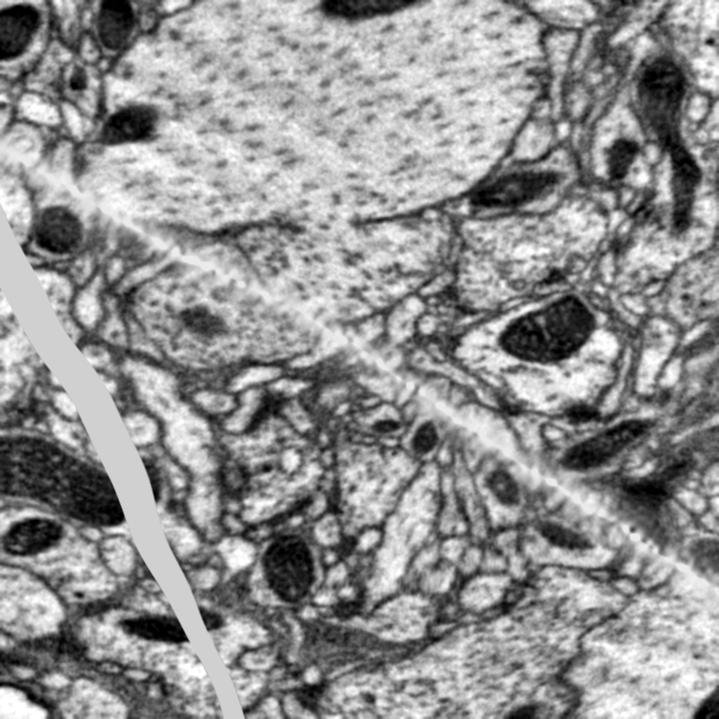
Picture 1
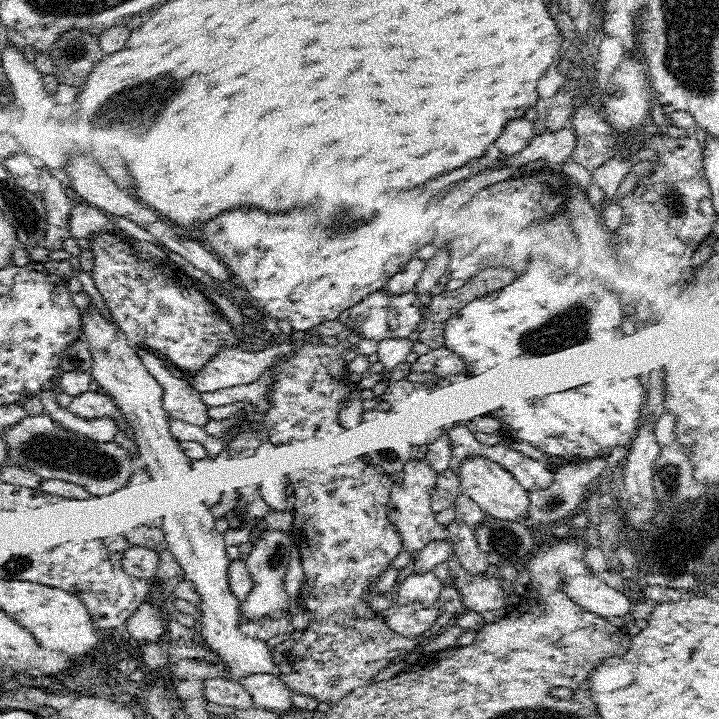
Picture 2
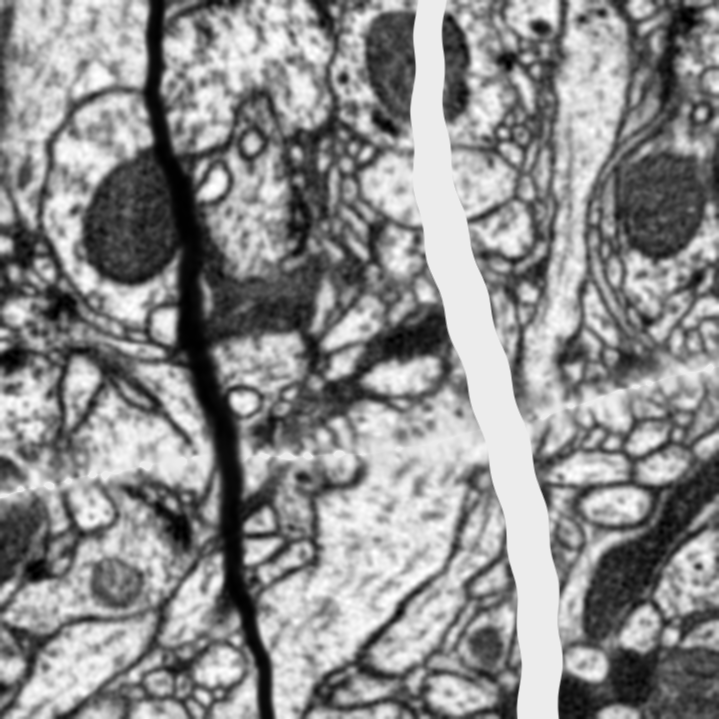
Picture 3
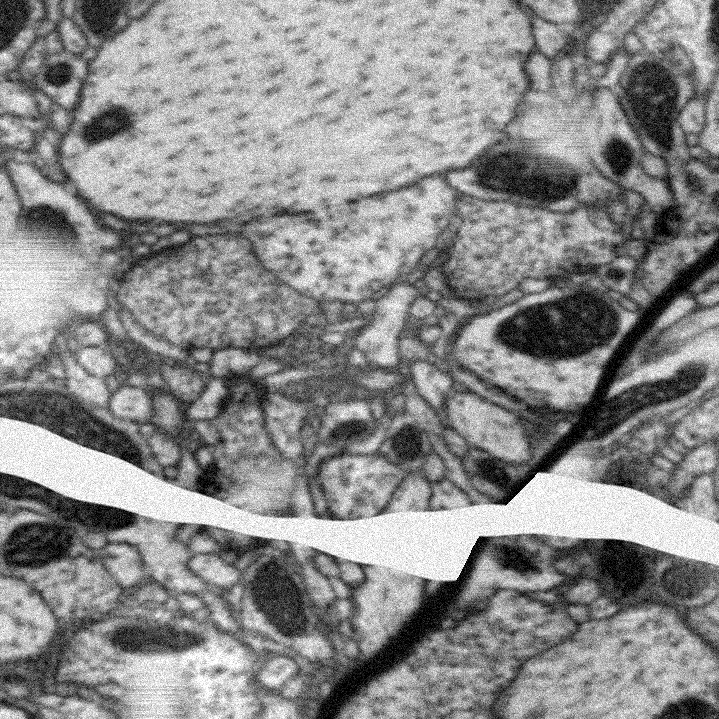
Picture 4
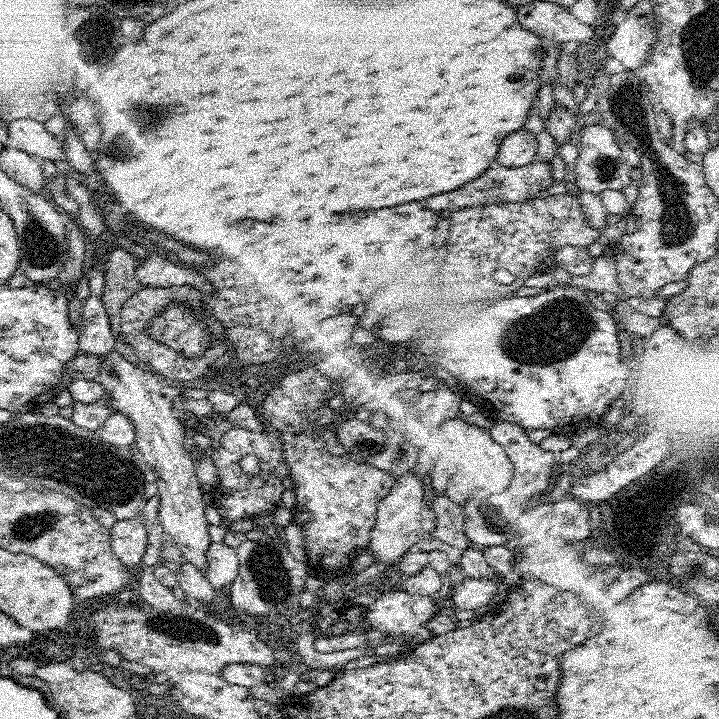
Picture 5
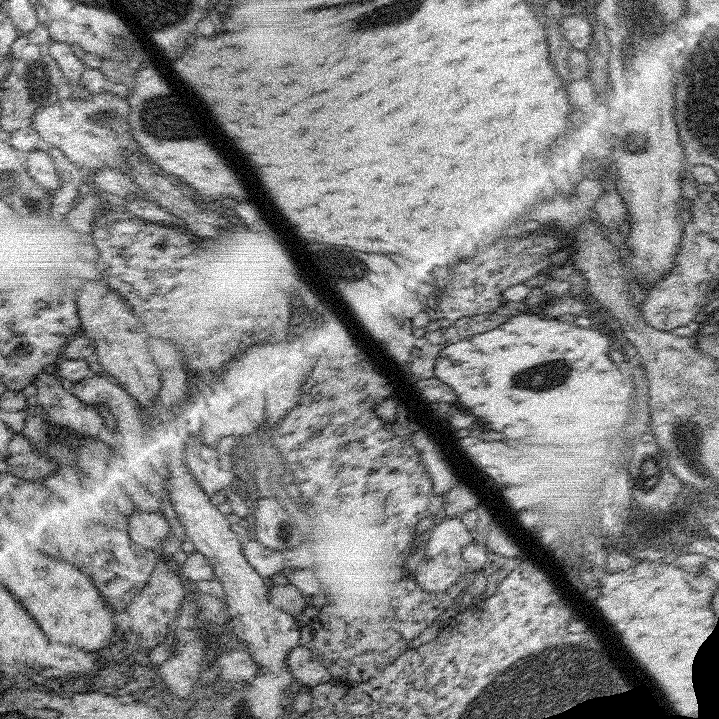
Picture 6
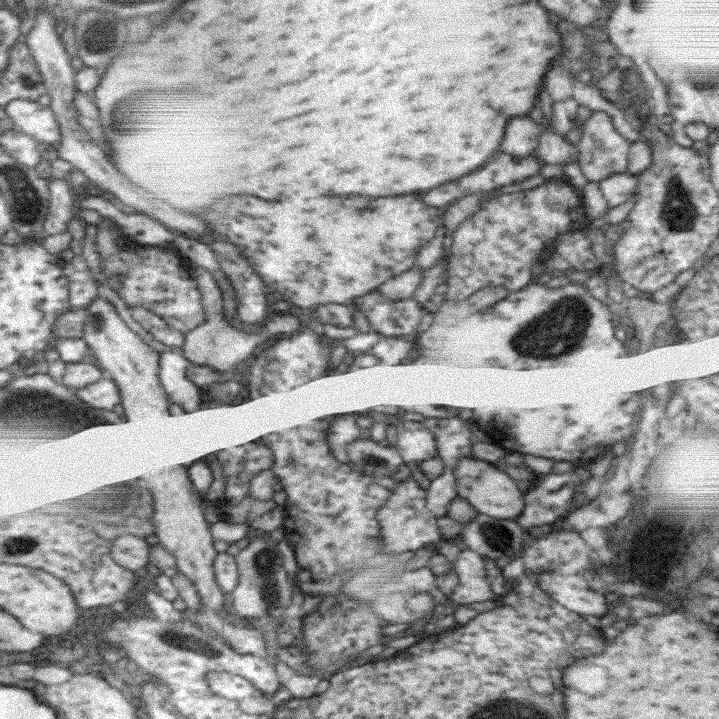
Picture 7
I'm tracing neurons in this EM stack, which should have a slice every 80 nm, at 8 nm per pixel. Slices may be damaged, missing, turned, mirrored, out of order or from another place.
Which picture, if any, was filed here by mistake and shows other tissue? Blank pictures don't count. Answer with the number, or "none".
3

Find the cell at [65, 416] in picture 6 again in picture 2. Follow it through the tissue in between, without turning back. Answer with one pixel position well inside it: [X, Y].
[103, 430]

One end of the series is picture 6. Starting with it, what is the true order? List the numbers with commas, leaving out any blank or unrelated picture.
6, 2, 7, 5, 1, 4

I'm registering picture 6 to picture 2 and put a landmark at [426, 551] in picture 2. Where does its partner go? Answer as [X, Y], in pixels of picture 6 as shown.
[453, 498]

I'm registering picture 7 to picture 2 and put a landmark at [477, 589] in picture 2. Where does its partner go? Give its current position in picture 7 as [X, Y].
[470, 581]

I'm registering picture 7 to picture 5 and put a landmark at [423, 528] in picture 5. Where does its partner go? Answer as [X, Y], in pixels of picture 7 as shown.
[420, 535]

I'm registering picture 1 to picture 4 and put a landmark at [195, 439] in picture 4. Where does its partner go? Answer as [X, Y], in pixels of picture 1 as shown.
[220, 453]

